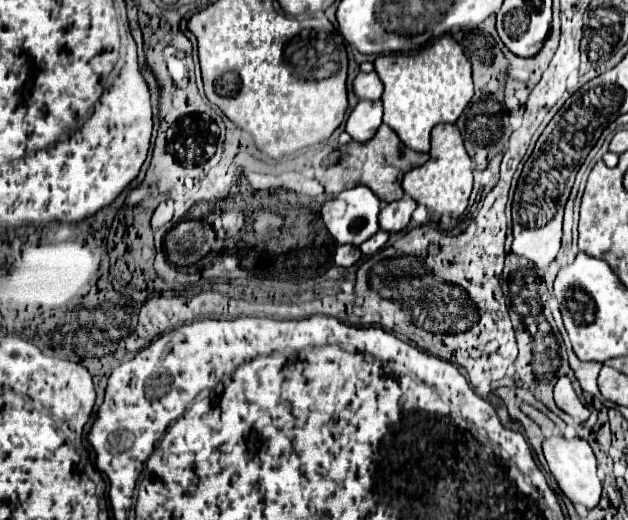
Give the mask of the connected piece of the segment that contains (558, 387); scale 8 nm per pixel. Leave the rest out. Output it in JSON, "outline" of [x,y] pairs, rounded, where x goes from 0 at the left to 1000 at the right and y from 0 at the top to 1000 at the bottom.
{"outline":[[[893,723],[884,738],[884,777],[906,800],[919,804],[922,812],[935,812],[938,808],[938,788],[925,777],[922,762],[916,758],[909,731],[903,723]]]}

